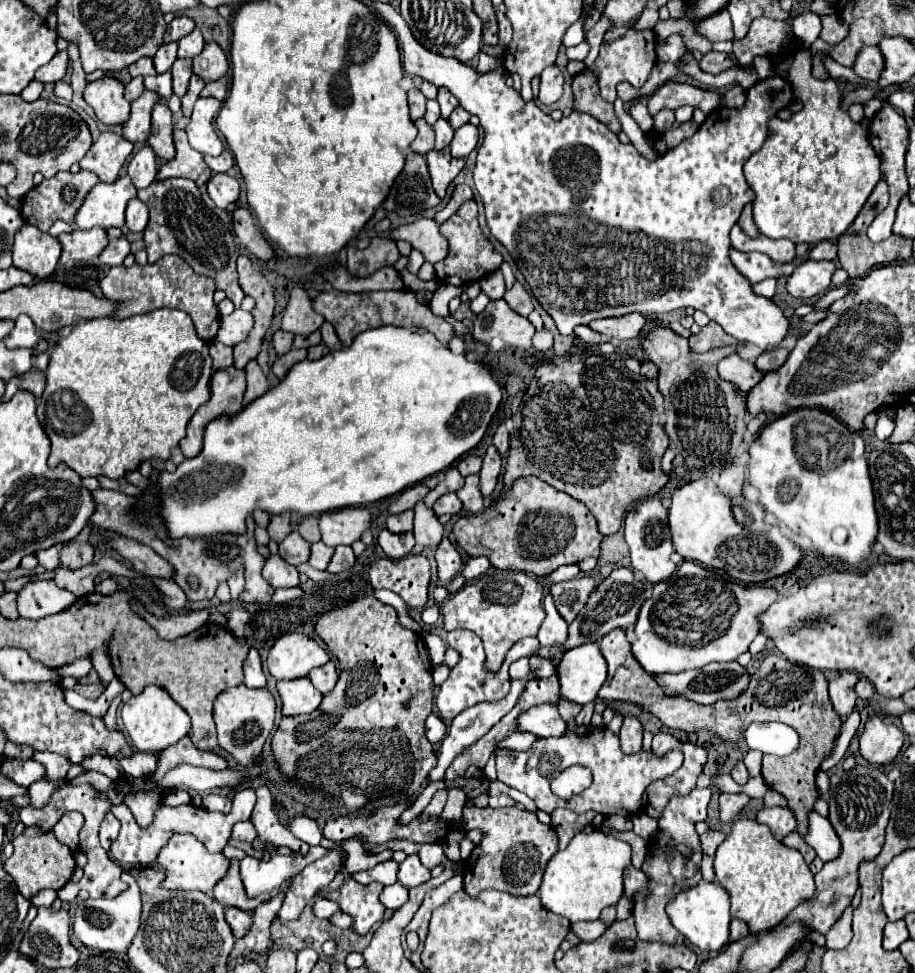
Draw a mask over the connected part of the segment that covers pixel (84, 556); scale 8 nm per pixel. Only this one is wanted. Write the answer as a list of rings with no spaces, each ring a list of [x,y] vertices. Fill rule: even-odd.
[[[69,542],[61,546],[59,560],[63,568],[75,570],[93,562],[93,546],[87,542]]]

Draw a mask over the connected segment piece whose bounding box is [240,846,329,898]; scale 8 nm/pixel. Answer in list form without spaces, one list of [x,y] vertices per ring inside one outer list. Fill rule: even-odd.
[[[313,846],[307,856],[301,854],[297,854],[295,858],[275,856],[269,862],[245,856],[240,860],[240,876],[247,895],[253,898],[271,892],[273,888],[279,888],[281,882],[287,882],[293,874],[299,874],[307,864],[315,862],[327,852],[329,850],[323,846]]]

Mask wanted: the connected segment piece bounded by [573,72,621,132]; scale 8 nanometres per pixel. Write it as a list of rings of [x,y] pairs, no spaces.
[[[589,72],[579,74],[573,80],[573,94],[575,94],[575,110],[587,112],[587,114],[595,116],[597,120],[601,120],[603,124],[607,124],[613,132],[619,132],[621,124],[613,114],[613,104],[605,102],[599,96],[599,88],[597,88],[593,74],[589,74]]]

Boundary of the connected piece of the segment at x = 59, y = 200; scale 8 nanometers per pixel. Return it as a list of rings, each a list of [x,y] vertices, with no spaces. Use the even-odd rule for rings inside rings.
[[[79,170],[77,174],[73,172],[57,172],[53,178],[43,180],[39,186],[29,190],[21,198],[21,216],[25,224],[31,224],[39,228],[41,232],[47,232],[55,220],[65,220],[67,224],[73,224],[73,218],[77,216],[77,210],[81,208],[81,202],[85,200],[85,194],[99,182],[99,178],[93,172]]]

